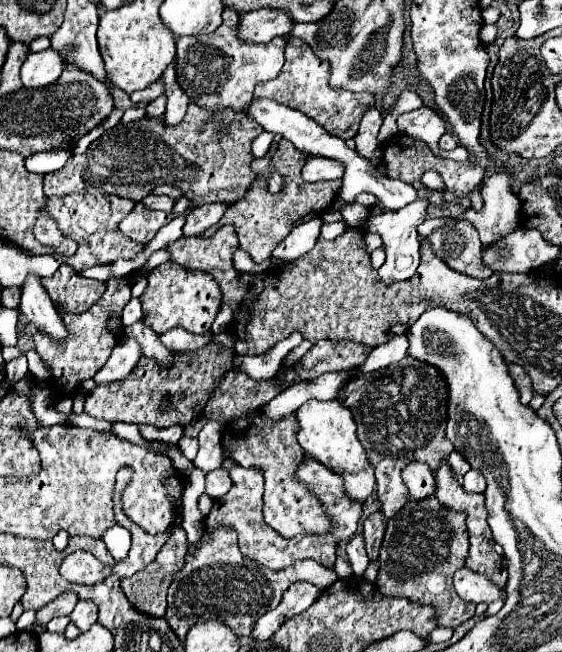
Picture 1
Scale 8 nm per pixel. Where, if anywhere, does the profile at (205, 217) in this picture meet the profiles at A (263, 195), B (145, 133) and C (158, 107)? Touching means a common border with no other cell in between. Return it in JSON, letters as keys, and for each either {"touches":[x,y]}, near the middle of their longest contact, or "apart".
{"A":{"touches":[224,213]},"B":{"touches":[213,202]},"C":"apart"}

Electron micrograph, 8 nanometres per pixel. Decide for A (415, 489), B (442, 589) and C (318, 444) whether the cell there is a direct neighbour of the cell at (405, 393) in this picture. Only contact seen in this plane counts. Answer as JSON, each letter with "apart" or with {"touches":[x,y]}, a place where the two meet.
{"A":{"touches":[405,465]},"B":{"touches":[395,512]},"C":{"touches":[360,441]}}

